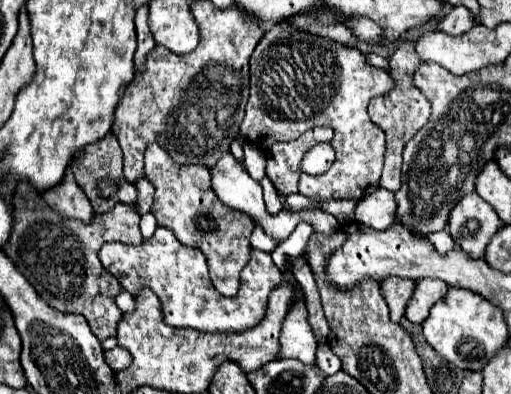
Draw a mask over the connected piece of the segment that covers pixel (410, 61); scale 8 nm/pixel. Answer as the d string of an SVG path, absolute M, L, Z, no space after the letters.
M411 38L401 40L399 48L389 58L389 62L391 62L391 76L395 80L395 88L385 96L377 96L369 104L369 116L387 134L387 154L385 154L385 166L383 166L383 174L381 174L381 186L391 190L391 192L397 192L399 184L401 184L401 152L403 152L403 146L421 128L421 124L425 124L429 120L431 104L417 88L413 88L413 72L417 70L417 64L421 64L421 60L419 60L419 56L413 48Z

